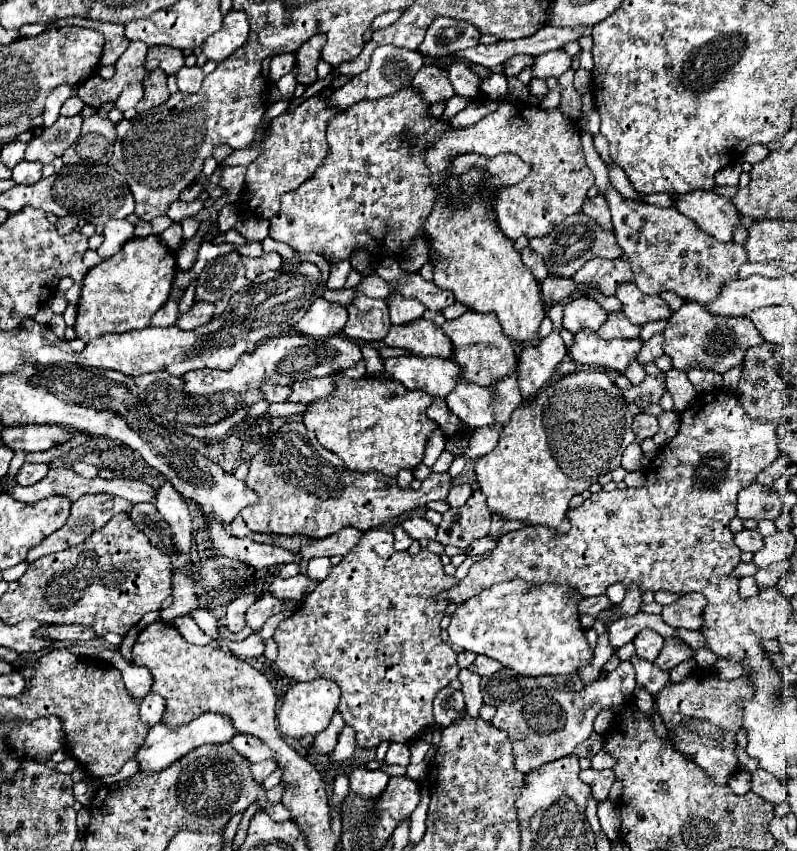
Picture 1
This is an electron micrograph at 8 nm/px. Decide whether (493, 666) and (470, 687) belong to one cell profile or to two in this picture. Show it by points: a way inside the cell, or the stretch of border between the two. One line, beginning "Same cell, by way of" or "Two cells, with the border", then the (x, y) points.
Two cells, with the border (468, 668), (468, 670), (472, 671), (473, 673), (479, 674), (481, 677)

